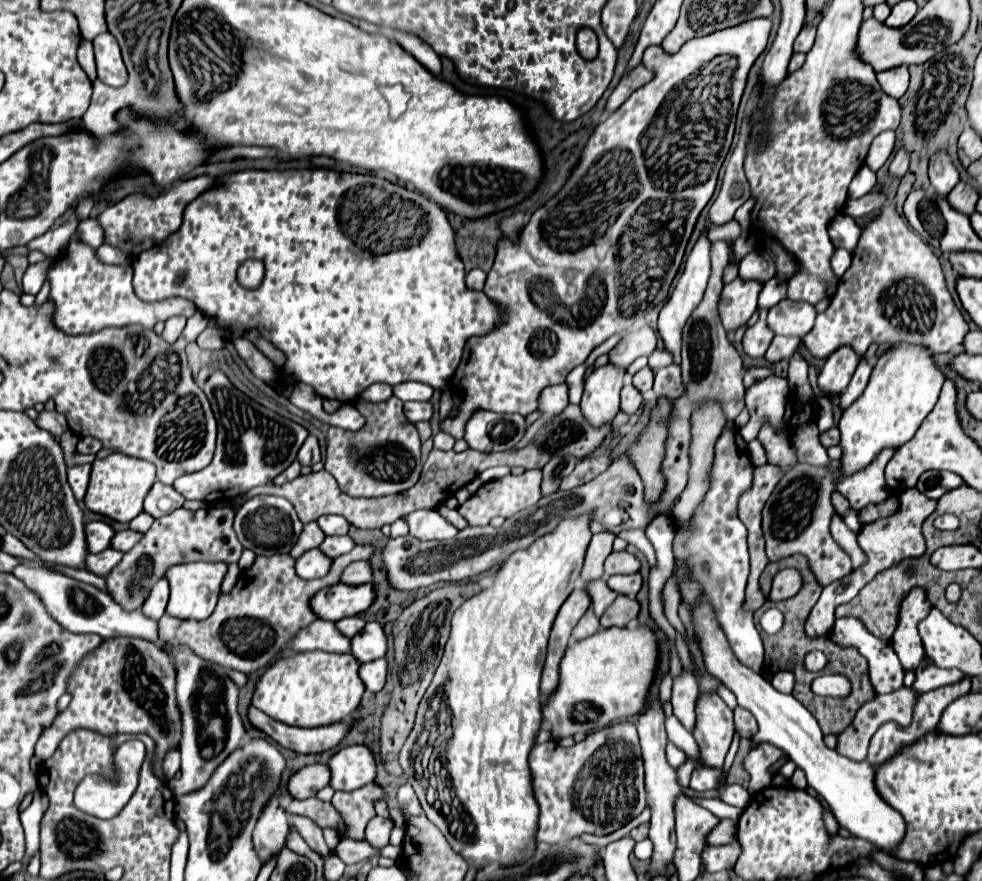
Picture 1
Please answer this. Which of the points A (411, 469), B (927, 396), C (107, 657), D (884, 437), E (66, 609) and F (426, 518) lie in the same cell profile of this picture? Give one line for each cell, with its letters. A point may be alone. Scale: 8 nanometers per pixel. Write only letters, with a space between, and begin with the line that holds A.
A
B D
C
E
F

